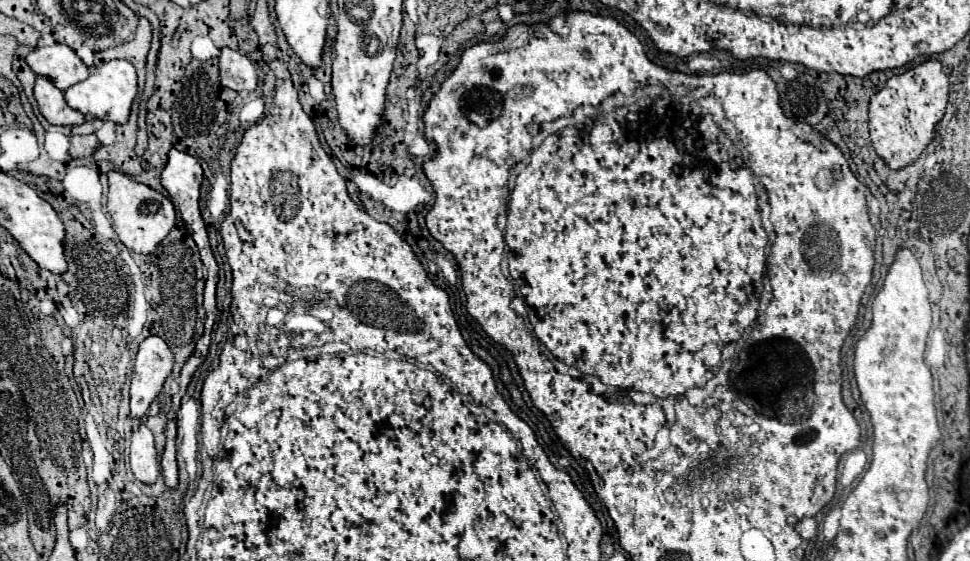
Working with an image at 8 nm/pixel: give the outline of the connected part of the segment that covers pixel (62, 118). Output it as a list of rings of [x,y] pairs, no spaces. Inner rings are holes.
[[[39,76],[35,82],[35,98],[39,104],[41,114],[47,118],[49,124],[55,126],[71,126],[71,124],[83,124],[85,116],[79,110],[73,110],[71,106],[67,106],[67,102],[63,104],[63,92],[59,88],[55,88],[55,84],[49,78]]]

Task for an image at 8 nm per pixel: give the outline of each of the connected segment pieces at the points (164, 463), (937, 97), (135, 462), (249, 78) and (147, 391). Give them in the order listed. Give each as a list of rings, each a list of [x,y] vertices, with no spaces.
[[[175,420],[167,422],[167,444],[165,444],[165,452],[161,456],[161,468],[163,468],[163,480],[169,488],[177,486],[177,462],[175,462],[175,436],[177,436],[177,428],[175,428]]]
[[[927,60],[927,62],[907,70],[905,74],[889,78],[885,88],[871,98],[871,104],[869,104],[869,138],[871,138],[871,144],[877,152],[877,156],[883,158],[891,170],[901,170],[901,168],[913,164],[921,156],[921,152],[927,148],[927,144],[935,138],[935,126],[939,124],[939,120],[945,114],[947,94],[949,94],[949,80],[943,72],[943,66],[937,60]]]
[[[137,426],[131,438],[131,470],[135,478],[143,484],[155,484],[161,468],[157,460],[157,450],[153,444],[153,434],[147,426]]]
[[[231,48],[221,50],[219,74],[221,74],[221,84],[235,92],[251,92],[257,86],[257,72],[251,60]]]
[[[149,336],[141,342],[135,368],[131,374],[131,416],[141,418],[153,398],[161,392],[165,378],[173,368],[173,352],[159,336]]]

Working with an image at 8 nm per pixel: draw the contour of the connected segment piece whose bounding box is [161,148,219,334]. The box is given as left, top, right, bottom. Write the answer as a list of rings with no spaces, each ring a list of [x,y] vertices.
[[[171,150],[169,152],[169,160],[167,160],[167,166],[161,174],[161,184],[163,188],[169,192],[171,196],[171,202],[177,206],[177,210],[181,212],[181,218],[185,220],[185,224],[189,226],[191,230],[191,236],[199,248],[199,254],[201,254],[201,260],[203,264],[207,266],[209,270],[209,278],[207,278],[207,284],[205,284],[205,310],[207,310],[207,320],[205,320],[205,334],[209,334],[213,322],[215,322],[215,316],[218,315],[217,306],[215,306],[215,288],[217,288],[218,282],[218,265],[213,258],[213,252],[211,252],[211,246],[209,246],[209,238],[207,238],[207,230],[205,230],[205,224],[203,224],[203,218],[201,218],[201,212],[199,212],[199,186],[201,186],[201,180],[203,180],[203,170],[201,170],[201,164],[197,158],[181,152],[181,150]]]

